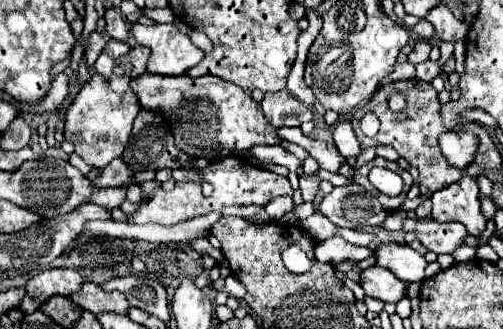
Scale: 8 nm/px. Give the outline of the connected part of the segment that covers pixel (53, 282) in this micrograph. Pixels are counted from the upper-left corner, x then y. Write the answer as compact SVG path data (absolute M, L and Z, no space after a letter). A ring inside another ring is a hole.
M47 269L27 281L25 285L27 295L21 303L21 309L23 313L33 313L39 309L41 303L45 303L53 295L67 297L73 291L79 291L81 283L83 283L83 277L73 269Z

